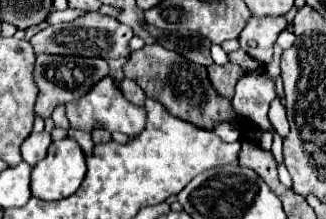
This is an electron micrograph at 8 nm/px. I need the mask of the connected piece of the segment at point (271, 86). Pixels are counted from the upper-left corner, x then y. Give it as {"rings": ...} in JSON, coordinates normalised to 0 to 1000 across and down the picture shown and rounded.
{"rings":[[[804,320],[804,329],[773,329],[724,384],[724,429],[712,447],[718,502],[742,530],[773,548],[798,594],[828,594],[840,612],[847,658],[834,658],[834,703],[865,740],[865,630],[840,603],[834,566],[822,557],[822,493],[828,466],[847,447],[847,384],[840,356]]]}

